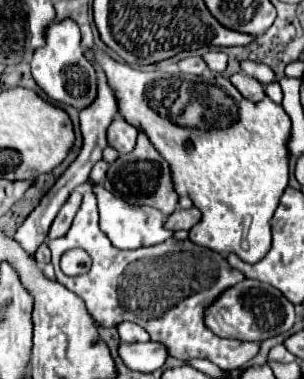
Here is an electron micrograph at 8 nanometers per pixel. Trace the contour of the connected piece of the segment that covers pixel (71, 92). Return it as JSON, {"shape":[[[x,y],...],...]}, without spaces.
{"shape":[[[72,20],[56,22],[48,28],[48,46],[40,48],[40,52],[32,58],[32,76],[46,96],[76,110],[88,108],[98,96],[96,70],[84,56],[84,48],[80,46],[80,30]]]}

